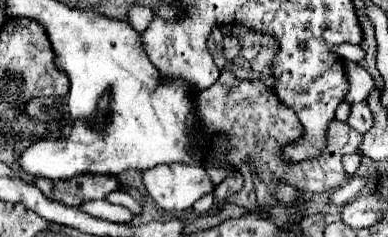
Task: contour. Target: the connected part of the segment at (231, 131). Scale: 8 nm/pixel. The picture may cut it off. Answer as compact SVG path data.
M221 70L221 76L213 86L197 90L193 94L193 112L197 118L195 148L201 150L203 156L207 156L213 148L215 136L225 134L231 146L227 156L233 170L239 170L243 162L249 162L263 184L289 182L299 190L335 190L347 180L341 158L359 152L359 146L363 142L363 136L357 130L351 130L347 122L335 118L327 128L327 144L315 158L307 158L303 162L285 162L281 156L283 148L303 136L303 124L299 122L297 114L289 106L285 106L277 98L275 90L265 86L261 80L239 80L229 70Z

